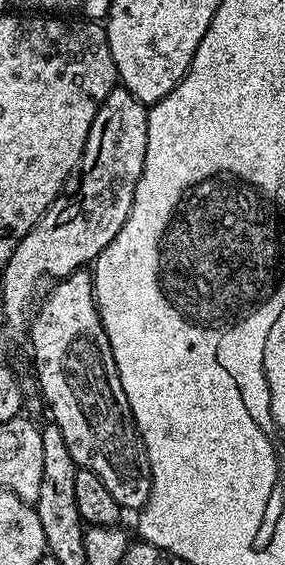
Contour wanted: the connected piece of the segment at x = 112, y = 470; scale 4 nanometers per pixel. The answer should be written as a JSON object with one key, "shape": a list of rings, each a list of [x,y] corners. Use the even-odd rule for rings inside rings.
{"shape":[[[87,270],[74,272],[52,288],[55,289],[47,297],[42,297],[43,305],[41,300],[29,327],[31,348],[35,351],[35,372],[39,375],[39,388],[47,399],[47,408],[51,411],[50,419],[61,430],[61,438],[65,438],[65,446],[69,446],[75,467],[97,474],[97,478],[109,486],[109,494],[117,498],[120,509],[141,510],[151,493],[151,467],[147,451],[143,449],[143,439],[135,429],[125,390],[121,390],[121,378],[113,362],[113,350],[99,317],[99,307],[95,304],[92,273]]]}

